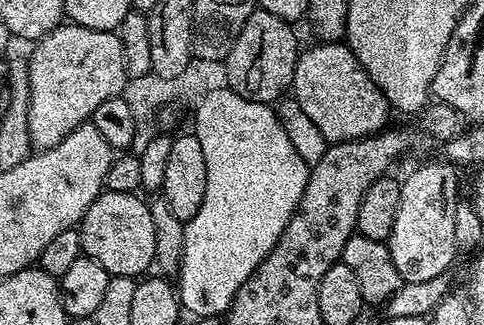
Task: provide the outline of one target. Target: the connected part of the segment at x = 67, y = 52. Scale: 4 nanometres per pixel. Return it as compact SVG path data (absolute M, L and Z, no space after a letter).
M60 24L50 34L37 39L35 48L28 54L30 64L30 107L28 108L28 132L31 147L38 150L51 150L64 136L76 127L89 123L96 108L104 100L112 100L123 93L128 75L124 64L124 48L117 33L113 30L97 30L73 24Z

